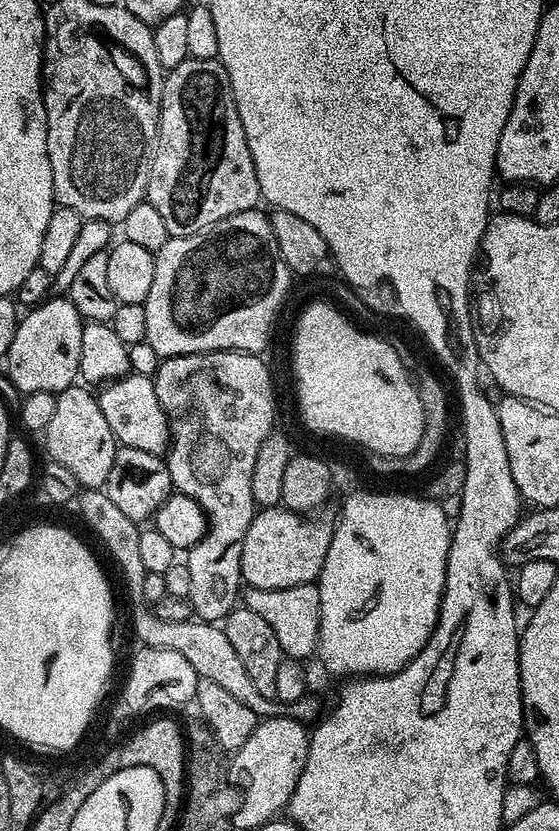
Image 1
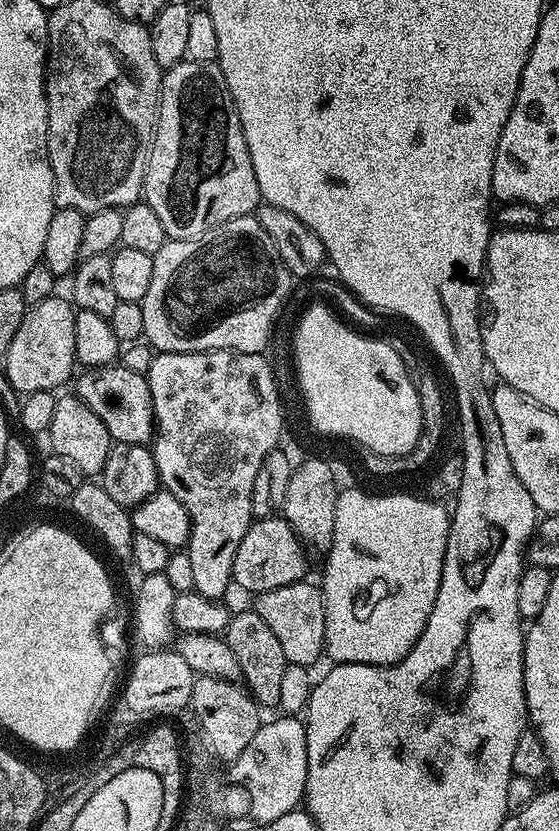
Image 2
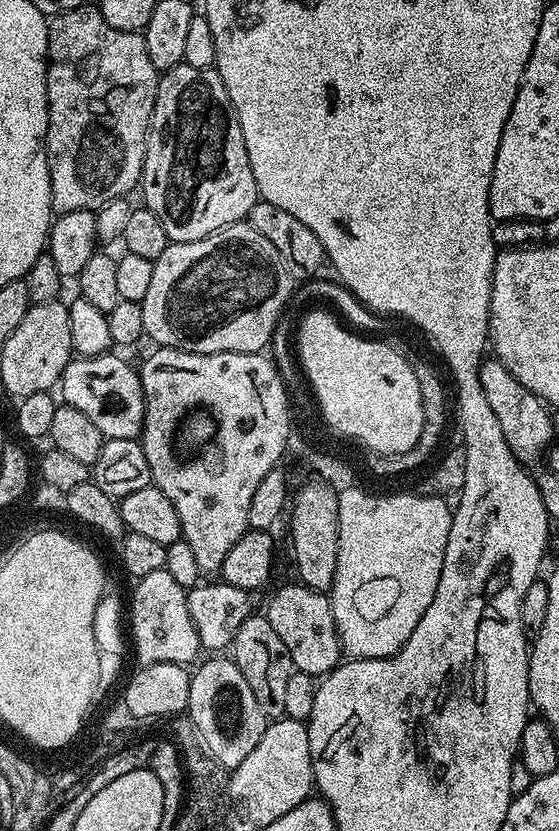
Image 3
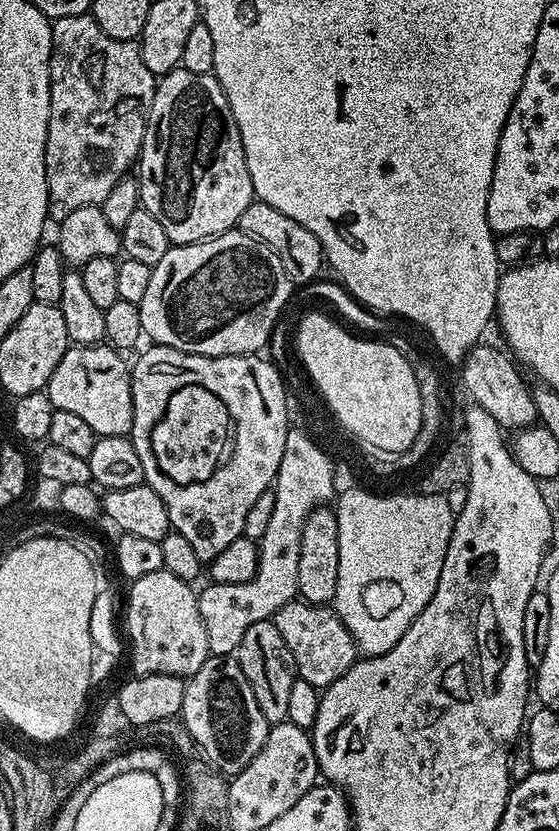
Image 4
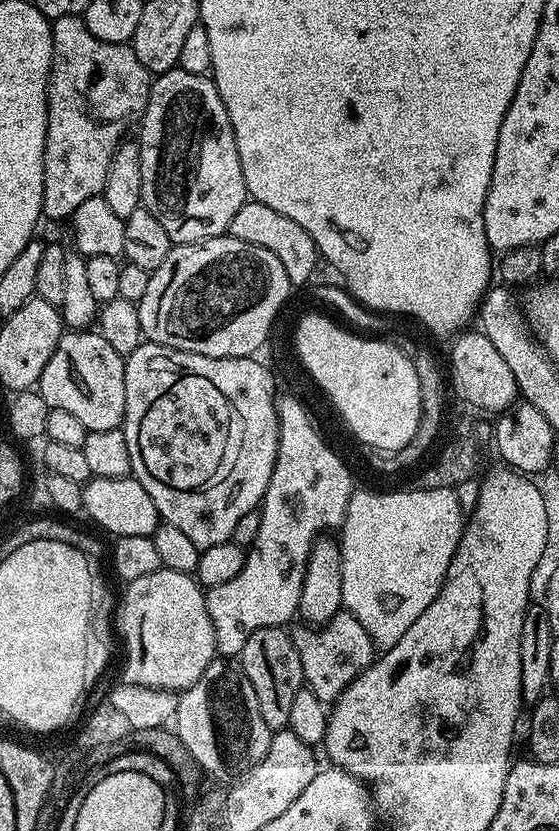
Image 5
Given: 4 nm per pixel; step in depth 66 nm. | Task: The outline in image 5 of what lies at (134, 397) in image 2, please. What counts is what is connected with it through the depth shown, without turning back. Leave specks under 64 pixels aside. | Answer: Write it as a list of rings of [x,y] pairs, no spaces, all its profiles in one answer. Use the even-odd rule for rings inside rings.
[[[68,330],[58,342],[58,346],[54,350],[54,354],[50,354],[50,362],[46,362],[46,370],[42,370],[38,391],[40,397],[48,403],[49,409],[57,408],[58,410],[66,410],[69,414],[75,414],[82,421],[82,426],[86,426],[89,432],[97,432],[98,430],[114,430],[121,427],[126,414],[126,378],[124,377],[125,357],[118,354],[118,350],[114,350],[114,346],[110,346],[110,342],[106,342],[106,338],[100,336],[96,330]]]

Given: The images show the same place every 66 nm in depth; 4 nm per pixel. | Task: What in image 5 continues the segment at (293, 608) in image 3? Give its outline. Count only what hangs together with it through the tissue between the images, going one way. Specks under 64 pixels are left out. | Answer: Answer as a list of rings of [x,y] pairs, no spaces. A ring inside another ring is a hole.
[[[347,610],[334,614],[334,618],[325,624],[299,627],[291,629],[290,635],[298,650],[298,658],[302,658],[304,683],[311,692],[318,694],[322,703],[331,705],[344,693],[346,686],[358,678],[358,674],[372,665],[378,649],[370,634],[366,634],[362,622],[358,622],[358,618],[354,618],[354,614]]]

